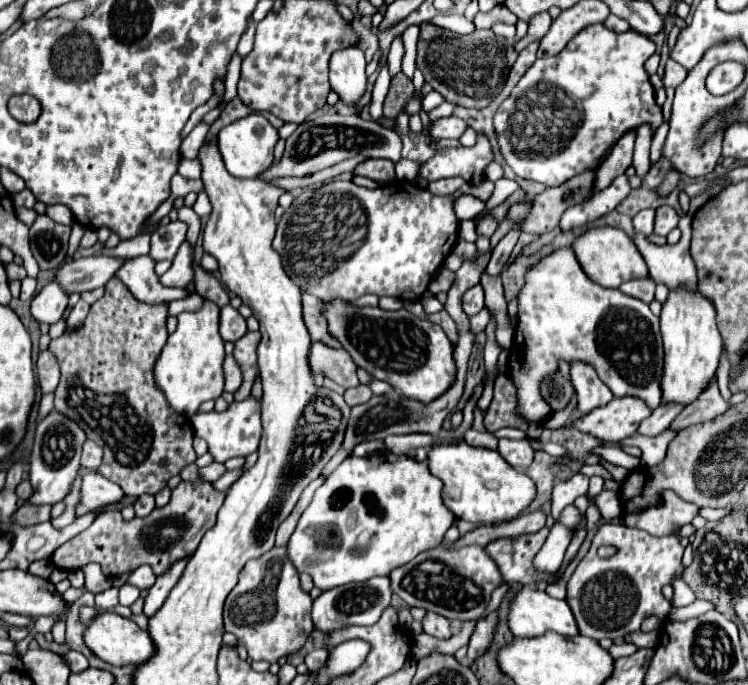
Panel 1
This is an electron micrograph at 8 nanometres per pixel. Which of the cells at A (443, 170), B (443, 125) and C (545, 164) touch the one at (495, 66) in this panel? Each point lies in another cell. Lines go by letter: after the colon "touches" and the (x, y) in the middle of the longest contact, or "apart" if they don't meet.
A: touches (490, 143)
B: touches (461, 118)
C: touches (504, 155)

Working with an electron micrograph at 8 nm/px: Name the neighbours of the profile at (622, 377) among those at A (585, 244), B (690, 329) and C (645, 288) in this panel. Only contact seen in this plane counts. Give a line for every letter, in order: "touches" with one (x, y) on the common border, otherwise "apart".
A: touches (587, 274)
B: touches (664, 358)
C: touches (633, 296)

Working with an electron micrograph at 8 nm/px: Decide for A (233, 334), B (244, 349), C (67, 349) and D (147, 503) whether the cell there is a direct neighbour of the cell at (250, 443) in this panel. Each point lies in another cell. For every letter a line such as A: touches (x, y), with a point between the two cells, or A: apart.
A: apart
B: touches (243, 398)
C: touches (191, 426)
D: apart

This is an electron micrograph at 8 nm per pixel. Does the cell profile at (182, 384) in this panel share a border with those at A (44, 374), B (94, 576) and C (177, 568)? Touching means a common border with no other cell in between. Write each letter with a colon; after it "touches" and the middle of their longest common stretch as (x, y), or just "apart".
A: apart
B: apart
C: apart

